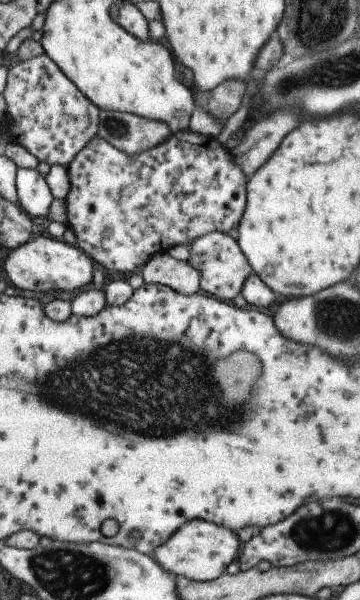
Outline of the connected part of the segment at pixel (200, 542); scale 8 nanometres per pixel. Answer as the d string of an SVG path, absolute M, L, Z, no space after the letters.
M195 519L183 524L154 552L155 559L167 572L191 581L211 581L220 576L235 560L241 548L237 534L226 527L208 521Z

